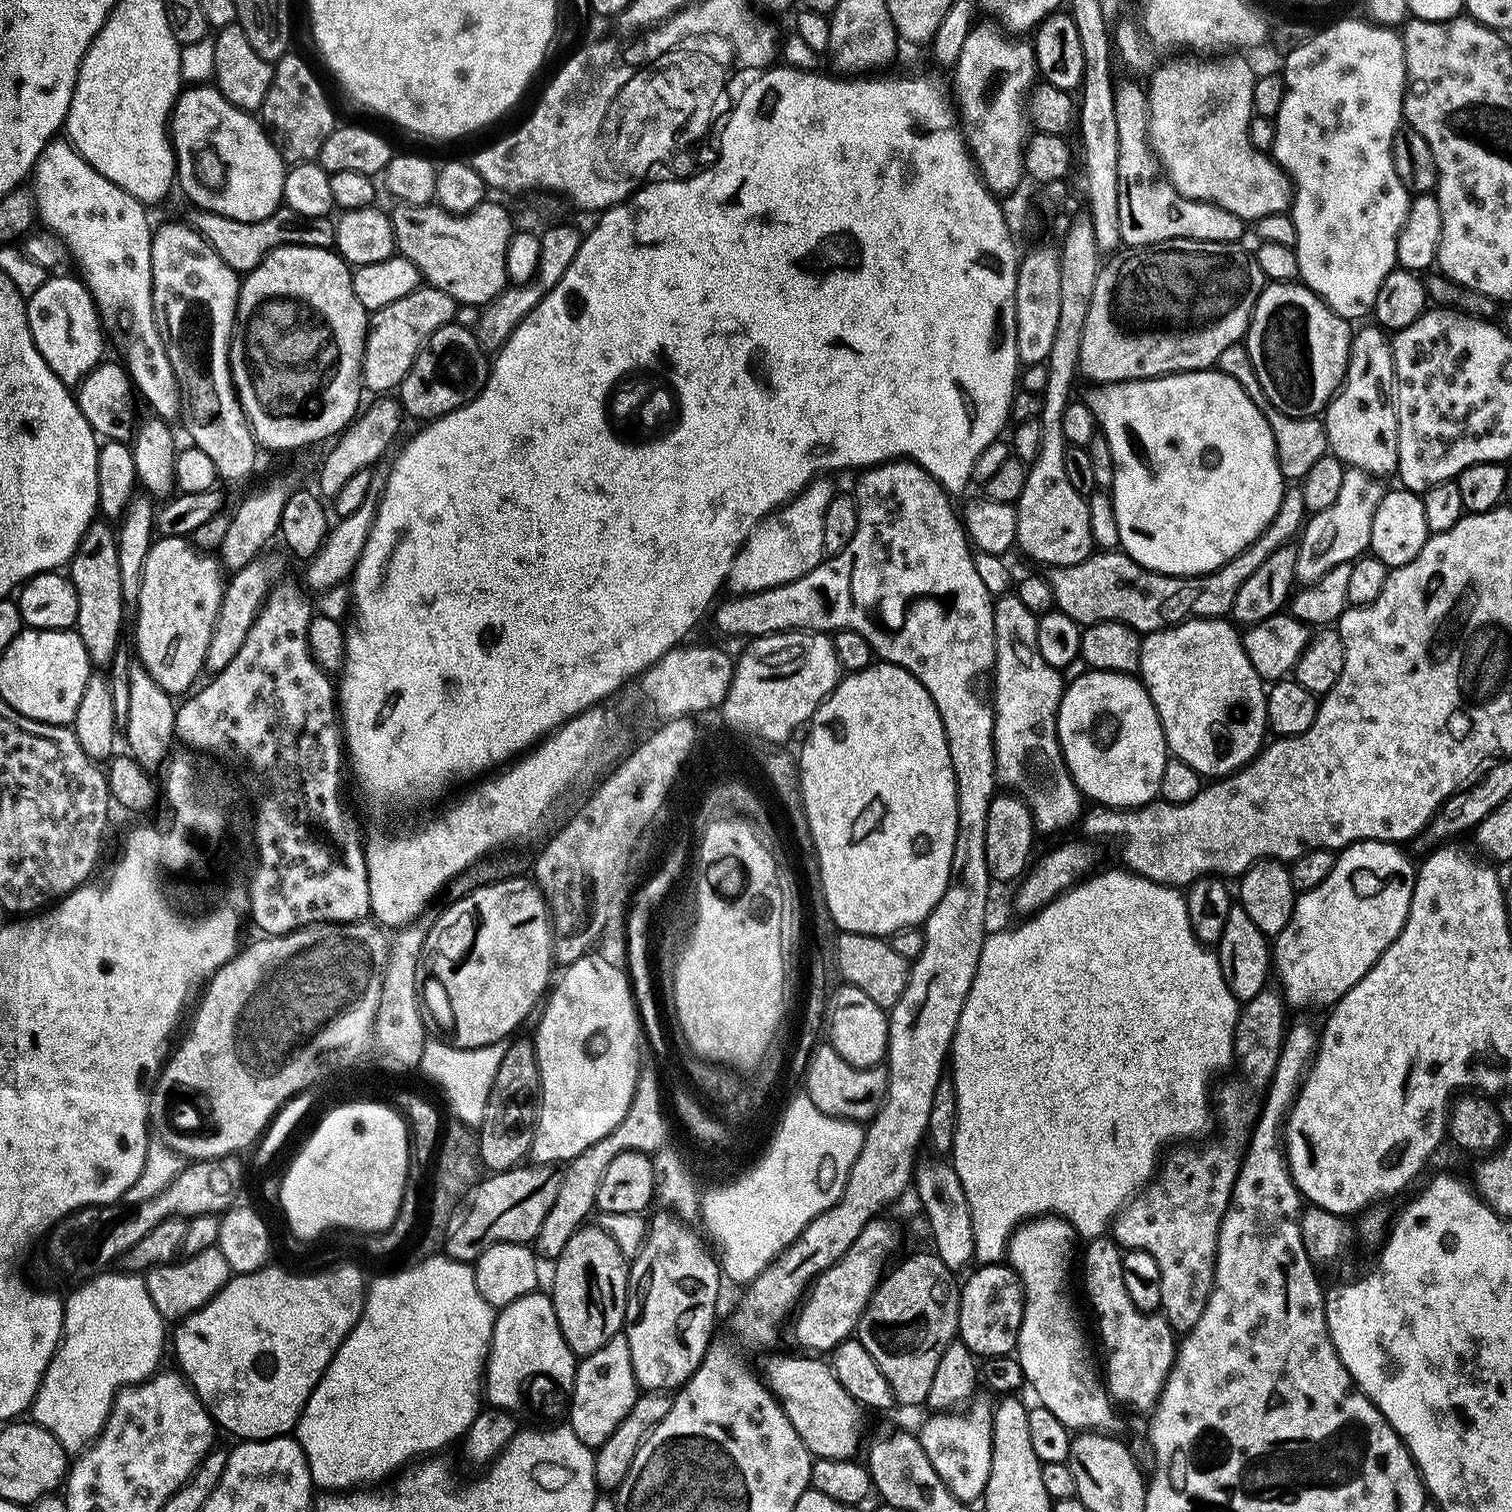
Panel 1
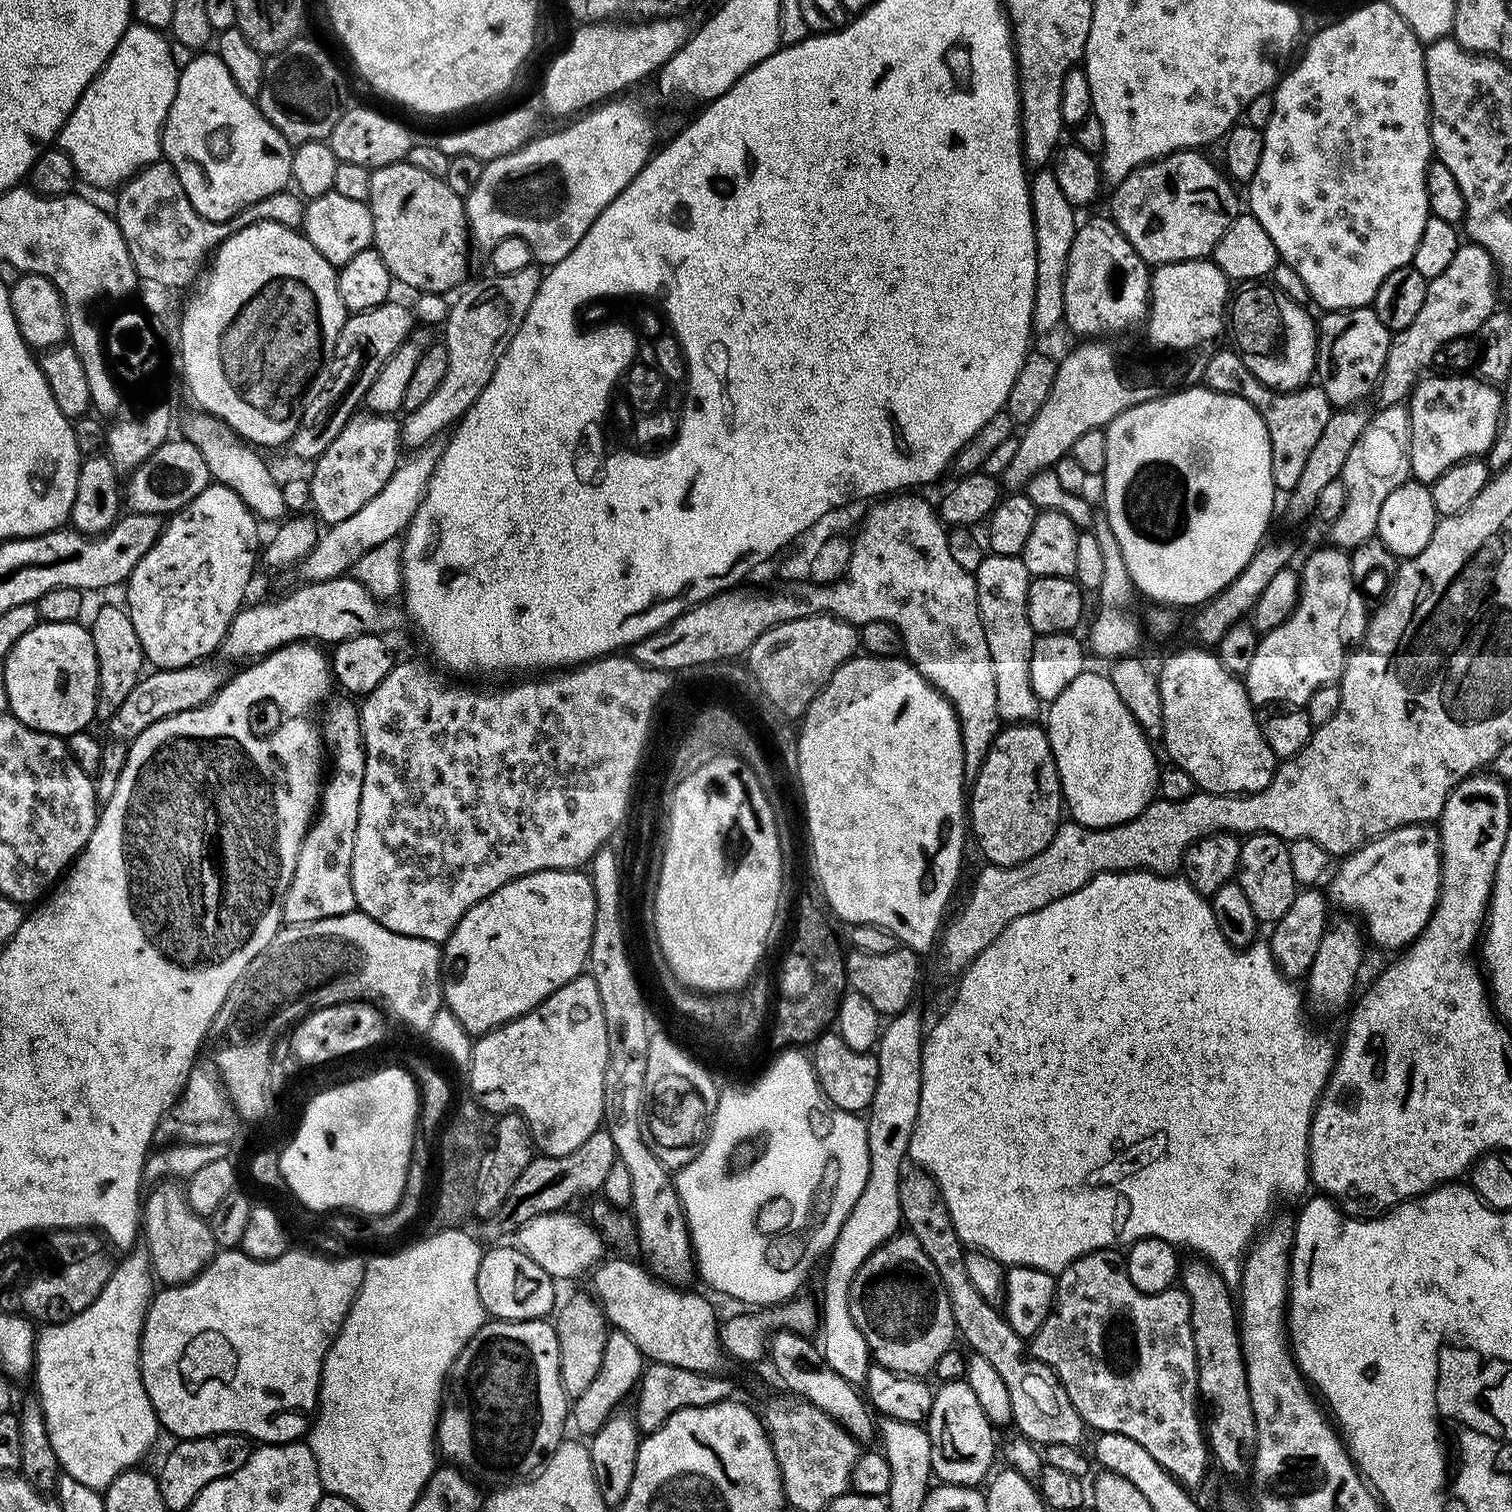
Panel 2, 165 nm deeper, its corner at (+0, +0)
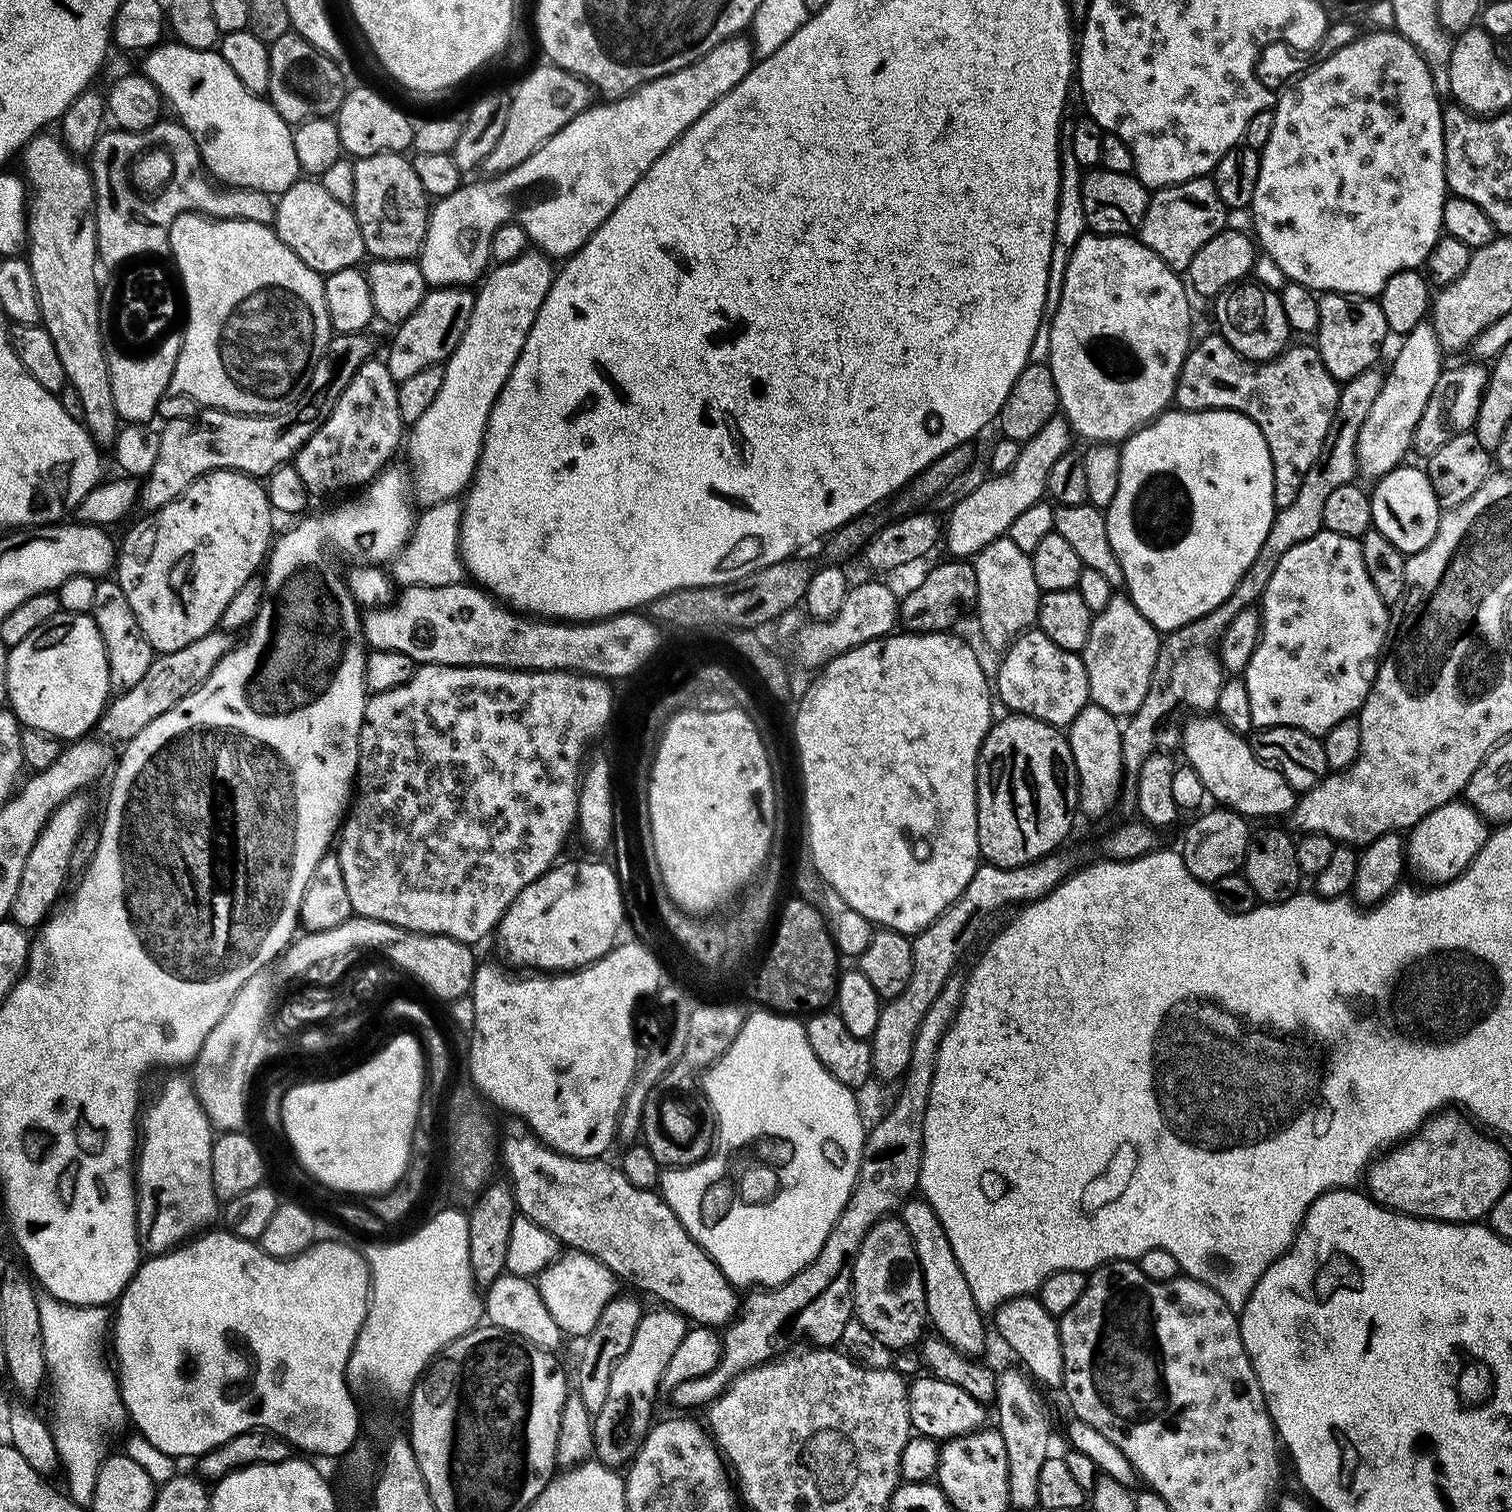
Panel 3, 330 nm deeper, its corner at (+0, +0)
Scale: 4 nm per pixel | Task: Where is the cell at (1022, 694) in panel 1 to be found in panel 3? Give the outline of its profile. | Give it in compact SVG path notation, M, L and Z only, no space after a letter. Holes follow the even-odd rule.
M1001 538L990 542L990 546L974 557L974 567L978 578L974 617L980 623L985 642L992 648L1007 650L1022 633L1037 623L1040 608L1042 612L1042 593L1034 582L1031 555L1018 550L1018 546L1007 538Z

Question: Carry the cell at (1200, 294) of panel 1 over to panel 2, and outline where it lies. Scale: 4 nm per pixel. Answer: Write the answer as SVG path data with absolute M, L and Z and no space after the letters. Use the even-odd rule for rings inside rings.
M1205 258L1202 260L1187 260L1186 262L1178 262L1177 264L1162 264L1159 265L1151 273L1150 276L1150 299L1148 302L1148 314L1146 317L1146 323L1143 325L1144 328L1144 341L1136 348L1136 353L1133 354L1132 360L1124 352L1119 352L1116 348L1111 348L1110 345L1104 344L1108 342L1080 342L1080 345L1069 354L1068 357L1063 361L1062 359L1056 365L1056 377L1054 378L1054 386L1050 390L1050 394L1046 398L1046 402L1042 406L1042 410L1038 410L1038 414L1034 414L1034 418L1030 423L1023 429L1024 436L1019 437L1020 445L1017 448L1017 453L1014 454L1013 461L1010 462L1009 466L1002 475L1002 480L1005 485L1008 484L1009 489L1020 490L1025 487L1028 479L1039 472L1040 469L1051 469L1062 457L1069 455L1074 446L1074 442L1078 442L1078 438L1082 438L1082 434L1086 434L1090 430L1095 428L1103 429L1108 423L1110 423L1115 416L1122 414L1127 408L1133 408L1138 406L1142 402L1147 400L1157 400L1160 396L1169 396L1171 392L1175 392L1181 388L1187 388L1189 386L1196 386L1205 379L1208 371L1208 363L1212 357L1212 353L1217 351L1218 344L1216 339L1220 335L1225 335L1226 332L1226 309L1230 304L1230 292L1228 296L1228 287L1230 287L1230 281L1228 275L1223 272L1216 264L1216 261L1211 258Z

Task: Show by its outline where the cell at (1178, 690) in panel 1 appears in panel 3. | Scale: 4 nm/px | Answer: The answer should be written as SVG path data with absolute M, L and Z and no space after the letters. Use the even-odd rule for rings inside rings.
M1196 714L1185 719L1180 733L1183 759L1188 763L1198 778L1202 778L1202 786L1209 797L1216 799L1217 805L1228 808L1231 812L1245 818L1252 816L1284 816L1287 817L1293 810L1298 799L1298 793L1292 789L1290 782L1278 774L1269 764L1263 764L1254 754L1251 743L1241 733L1236 732L1225 724L1216 714Z

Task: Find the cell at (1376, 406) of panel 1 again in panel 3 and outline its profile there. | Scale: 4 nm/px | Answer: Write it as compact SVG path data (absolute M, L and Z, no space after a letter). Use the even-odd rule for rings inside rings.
M1325 292L1319 297L1320 321L1314 333L1315 347L1320 350L1320 357L1330 370L1330 374L1337 382L1347 382L1353 380L1358 374L1362 374L1368 368L1373 367L1380 356L1380 347L1384 344L1384 339L1390 336L1386 314L1382 314L1382 306L1379 299L1366 296L1344 296L1341 292Z

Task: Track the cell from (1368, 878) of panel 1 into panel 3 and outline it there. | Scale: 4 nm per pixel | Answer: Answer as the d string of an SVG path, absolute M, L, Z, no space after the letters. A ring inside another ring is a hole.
M1457 798L1438 806L1426 818L1412 825L1406 836L1406 860L1421 876L1421 881L1435 886L1445 884L1460 876L1470 866L1473 858L1486 846L1490 835L1488 821L1475 812L1467 802Z

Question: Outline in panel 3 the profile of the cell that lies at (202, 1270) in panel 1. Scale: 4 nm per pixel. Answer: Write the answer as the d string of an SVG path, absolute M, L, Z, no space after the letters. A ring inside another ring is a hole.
M180 1074L171 1075L174 1077L165 1082L160 1097L143 1109L138 1120L140 1137L134 1161L136 1236L148 1256L170 1252L193 1239L218 1216L212 1181L214 1129L193 1092L193 1083L176 1075Z

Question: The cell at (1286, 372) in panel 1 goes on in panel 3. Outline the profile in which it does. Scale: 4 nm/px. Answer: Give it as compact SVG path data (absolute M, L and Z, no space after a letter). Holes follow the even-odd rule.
M1241 282L1227 293L1228 301L1220 312L1220 328L1228 344L1248 362L1267 362L1275 360L1281 352L1289 347L1290 329L1282 302L1275 291L1263 288L1260 284Z

